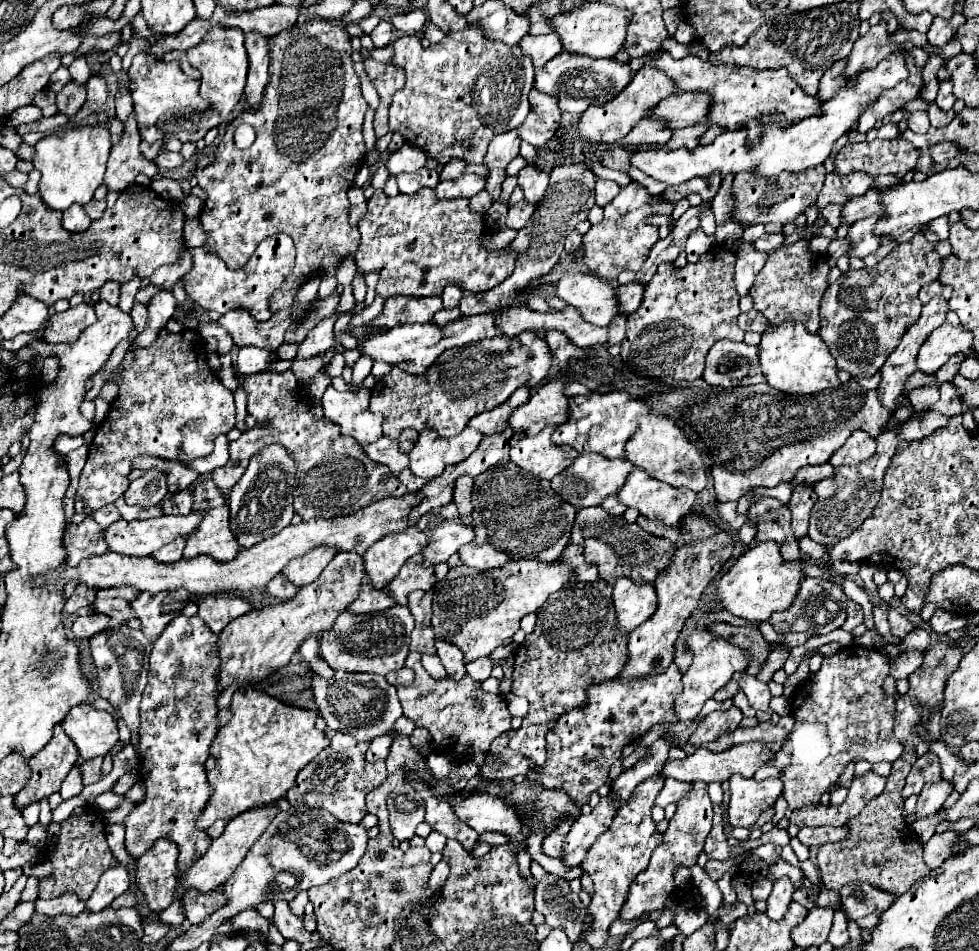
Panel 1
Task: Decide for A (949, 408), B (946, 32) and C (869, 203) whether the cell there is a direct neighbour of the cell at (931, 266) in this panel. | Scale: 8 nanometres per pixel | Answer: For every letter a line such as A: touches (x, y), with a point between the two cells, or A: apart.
A: apart
B: apart
C: apart

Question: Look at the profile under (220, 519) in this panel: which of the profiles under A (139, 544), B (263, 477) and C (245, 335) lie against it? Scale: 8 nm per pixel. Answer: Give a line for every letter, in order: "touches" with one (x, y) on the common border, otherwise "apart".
A: touches (198, 527)
B: touches (231, 528)
C: apart

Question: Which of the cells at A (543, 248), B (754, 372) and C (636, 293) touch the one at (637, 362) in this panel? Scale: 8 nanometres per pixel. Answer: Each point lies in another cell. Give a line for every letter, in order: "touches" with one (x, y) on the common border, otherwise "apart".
A: apart
B: touches (713, 345)
C: touches (641, 301)

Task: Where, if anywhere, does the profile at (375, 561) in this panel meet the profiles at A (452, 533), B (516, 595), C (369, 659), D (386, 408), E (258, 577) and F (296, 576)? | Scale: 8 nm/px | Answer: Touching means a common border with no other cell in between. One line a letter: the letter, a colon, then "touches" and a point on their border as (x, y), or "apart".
A: touches (426, 533)
B: apart
C: apart
D: apart
E: touches (383, 537)
F: apart

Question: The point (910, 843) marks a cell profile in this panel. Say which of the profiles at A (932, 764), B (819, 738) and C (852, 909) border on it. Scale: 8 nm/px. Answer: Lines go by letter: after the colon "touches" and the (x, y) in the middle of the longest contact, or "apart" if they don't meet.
A: touches (905, 781)
B: touches (900, 755)
C: touches (871, 885)

